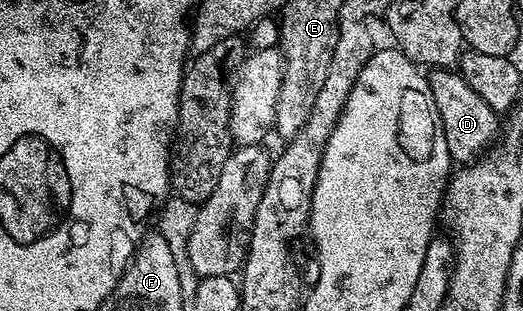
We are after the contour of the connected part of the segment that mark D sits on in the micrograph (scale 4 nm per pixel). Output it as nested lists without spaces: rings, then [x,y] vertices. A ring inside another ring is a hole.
[[[435,68],[426,75],[441,124],[445,128],[445,140],[449,144],[449,156],[452,163],[470,164],[480,157],[496,141],[501,130],[500,115],[469,84],[462,74],[451,68]]]

